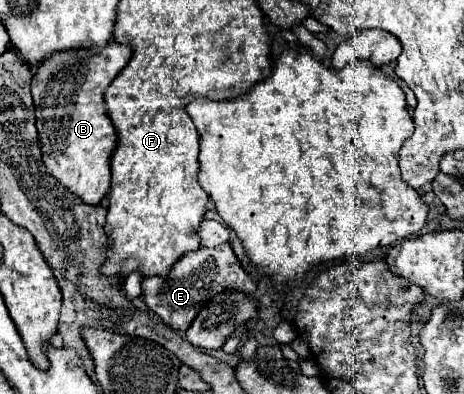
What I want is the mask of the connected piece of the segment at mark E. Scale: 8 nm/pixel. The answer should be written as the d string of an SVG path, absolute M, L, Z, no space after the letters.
M229 242L217 246L217 248L207 248L207 250L195 250L195 252L187 252L185 256L181 256L173 268L171 268L171 276L145 276L141 282L143 288L143 300L147 304L147 308L157 314L167 326L171 326L173 330L185 332L191 322L195 320L195 316L199 314L199 310L213 300L215 294L227 292L227 290L239 290L245 294L253 294L257 284L251 280L251 276L241 268L239 260L235 258Z

